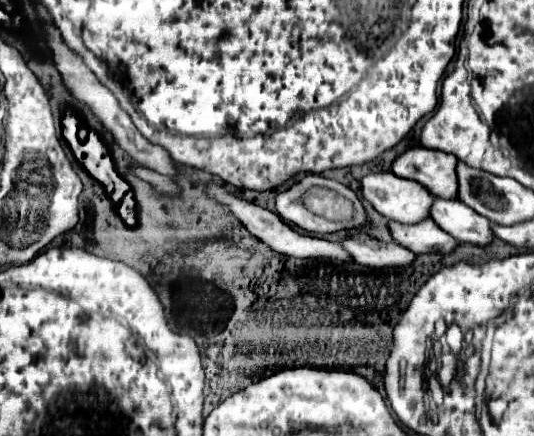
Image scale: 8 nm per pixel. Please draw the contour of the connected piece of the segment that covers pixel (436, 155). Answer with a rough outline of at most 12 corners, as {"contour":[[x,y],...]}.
{"contour":[[414,147],[392,173],[436,197],[458,199],[450,153]]}

